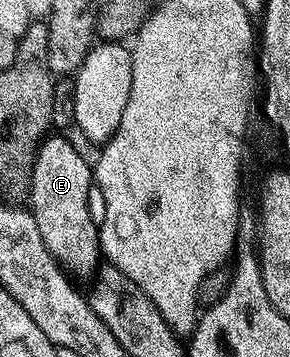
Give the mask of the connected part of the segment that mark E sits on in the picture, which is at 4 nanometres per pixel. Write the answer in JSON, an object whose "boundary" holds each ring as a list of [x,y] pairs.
{"boundary":[[[46,135],[37,149],[27,204],[47,250],[57,263],[74,277],[92,277],[103,260],[99,224],[95,216],[93,220],[93,212],[89,209],[89,188],[91,192],[95,172],[86,156],[71,146],[68,135],[53,135]]]}

